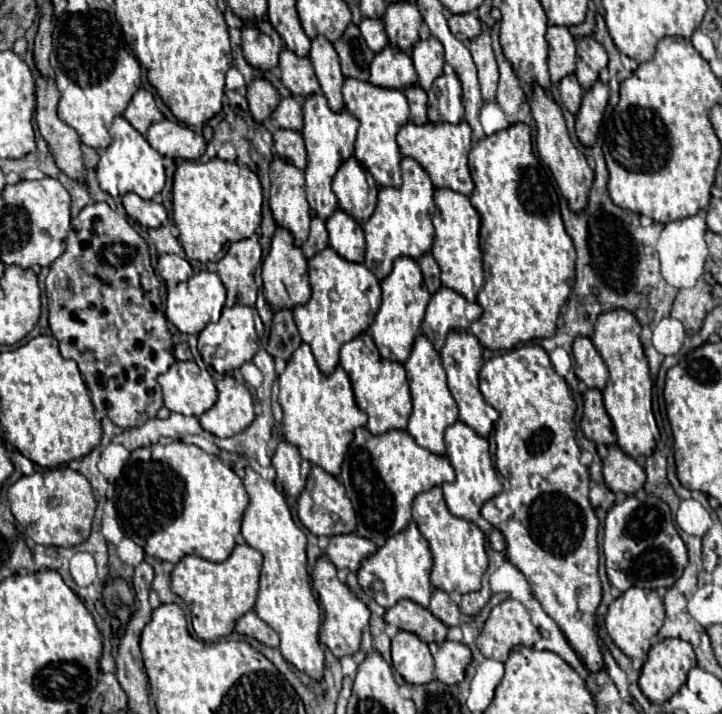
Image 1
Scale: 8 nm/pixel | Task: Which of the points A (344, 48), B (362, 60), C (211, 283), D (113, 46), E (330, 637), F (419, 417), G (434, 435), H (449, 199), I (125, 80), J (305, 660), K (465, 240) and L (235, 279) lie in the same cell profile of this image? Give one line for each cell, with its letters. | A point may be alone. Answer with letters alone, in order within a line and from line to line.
A B
C
D I
E
F G
H K
J
L

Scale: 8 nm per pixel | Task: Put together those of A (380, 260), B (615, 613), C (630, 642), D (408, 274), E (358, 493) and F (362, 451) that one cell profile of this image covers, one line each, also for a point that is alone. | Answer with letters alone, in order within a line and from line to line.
A
B C
D
E F

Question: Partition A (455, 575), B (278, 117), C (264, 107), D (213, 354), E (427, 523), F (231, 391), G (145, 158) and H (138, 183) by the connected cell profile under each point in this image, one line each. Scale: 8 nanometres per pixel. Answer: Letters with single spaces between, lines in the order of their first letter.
A E
B
C
D
F
G H

